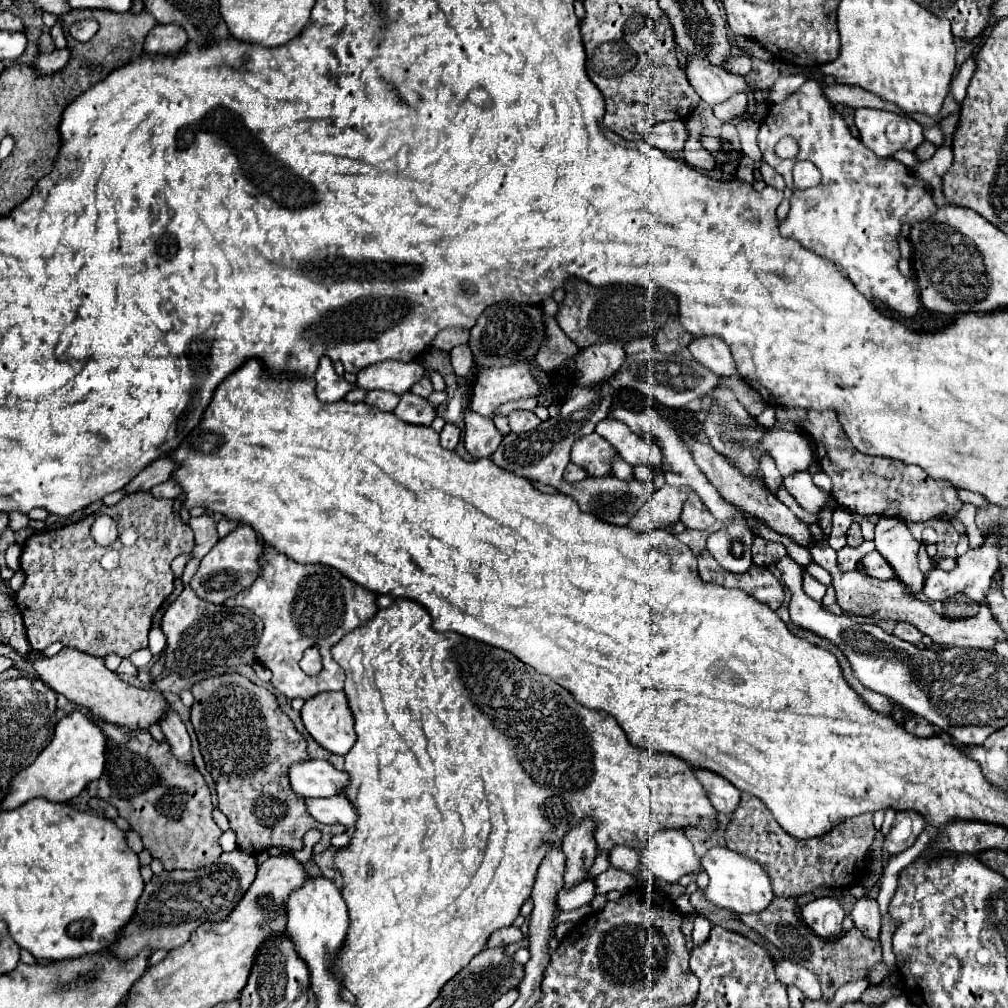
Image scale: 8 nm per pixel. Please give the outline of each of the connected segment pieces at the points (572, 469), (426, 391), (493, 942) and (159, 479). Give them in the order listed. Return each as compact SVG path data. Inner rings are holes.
M568 463L566 471L564 471L564 481L576 483L576 481L582 481L586 475L588 475L588 473L586 473L582 467L578 467L578 465L574 465L574 463Z
M426 375L426 377L422 377L418 383L414 383L412 385L412 389L410 389L414 395L422 395L422 397L428 397L434 389L432 389L432 383L430 383L430 377Z
M506 927L506 929L498 929L496 933L490 935L488 939L488 947L504 947L504 945L510 945L510 943L516 943L520 941L524 935L520 929L516 927Z
M160 457L158 461L150 463L140 475L136 475L134 481L130 481L130 483L126 485L126 491L128 491L128 493L136 493L136 491L152 489L154 485L168 481L178 467L180 467L180 465L178 465L176 461L172 461L170 457Z

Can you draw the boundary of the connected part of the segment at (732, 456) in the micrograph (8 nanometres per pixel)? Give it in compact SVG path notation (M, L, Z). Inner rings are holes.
M714 387L714 391L708 397L712 399L712 405L706 411L704 433L710 441L710 445L722 457L726 457L744 477L758 473L760 457L766 453L774 459L782 477L800 471L808 471L808 467L814 459L814 453L812 453L810 437L806 437L806 433L786 431L786 429L756 429L754 427L758 423L756 417L746 411L746 407L736 399L736 395L730 387Z

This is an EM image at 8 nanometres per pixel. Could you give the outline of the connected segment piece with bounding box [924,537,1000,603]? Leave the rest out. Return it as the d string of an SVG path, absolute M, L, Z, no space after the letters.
M988 537L984 541L984 545L980 549L970 549L964 555L960 555L956 559L956 567L952 571L942 571L942 569L932 569L926 575L926 583L924 583L924 595L930 601L944 601L956 593L966 593L970 599L974 601L984 601L988 595L988 587L992 581L992 575L998 571L998 551L1000 545L996 543L996 537Z

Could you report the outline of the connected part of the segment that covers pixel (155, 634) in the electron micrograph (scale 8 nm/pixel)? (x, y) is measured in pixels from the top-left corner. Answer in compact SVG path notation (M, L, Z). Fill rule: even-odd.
M156 625L156 627L150 631L150 645L148 645L148 649L152 651L152 655L158 655L158 653L162 653L164 645L166 645L166 641L164 641L164 637L162 637L162 633L160 633L160 627Z

